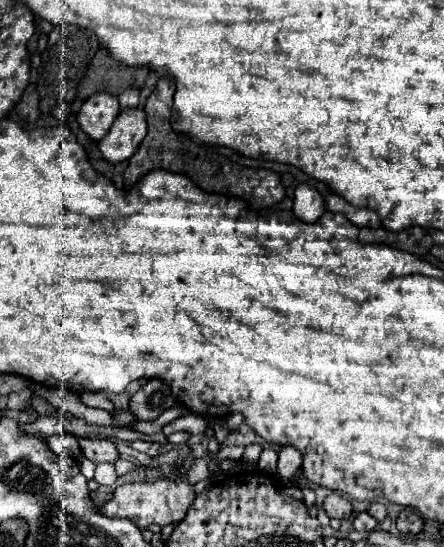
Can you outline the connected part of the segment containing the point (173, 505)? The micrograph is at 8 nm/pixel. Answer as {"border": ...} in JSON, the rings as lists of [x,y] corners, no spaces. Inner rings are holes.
{"border":[[[162,478],[147,484],[147,482],[139,482],[139,484],[125,484],[119,486],[113,494],[113,498],[99,508],[99,512],[103,512],[109,518],[129,518],[133,524],[137,524],[139,528],[147,528],[149,524],[171,524],[171,522],[181,522],[183,516],[187,514],[191,502],[193,502],[195,494],[191,490],[191,486],[183,480],[183,478]]]}

